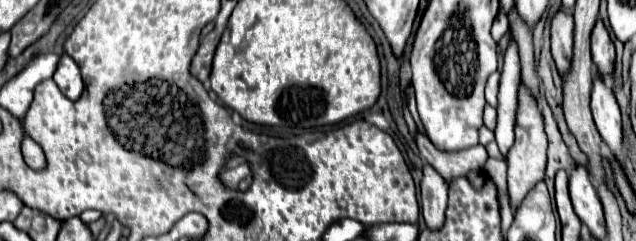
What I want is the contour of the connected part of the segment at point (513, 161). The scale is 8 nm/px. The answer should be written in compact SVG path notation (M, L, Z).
M520 85L520 95L518 95L520 107L516 115L516 143L512 145L506 163L508 163L508 195L510 195L510 205L512 211L518 209L520 201L526 197L526 193L544 179L544 169L546 169L546 151L548 151L548 139L544 133L544 119L542 111L538 109L538 103L532 99L528 89Z

